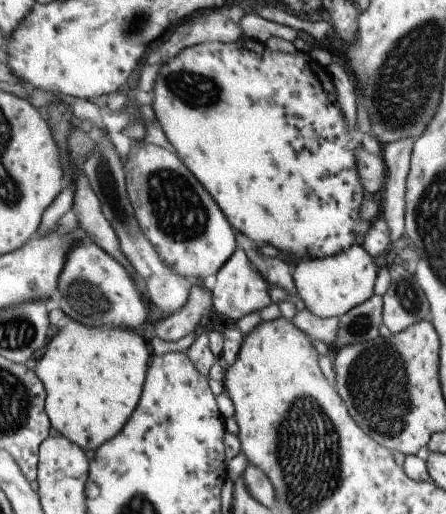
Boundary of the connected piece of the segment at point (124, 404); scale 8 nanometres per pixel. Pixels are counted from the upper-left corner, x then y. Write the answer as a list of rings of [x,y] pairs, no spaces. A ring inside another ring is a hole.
[[[64,319],[57,332],[49,336],[44,349],[32,363],[32,369],[45,391],[44,411],[50,427],[79,450],[95,451],[103,441],[115,437],[125,425],[131,411],[137,407],[141,383],[147,370],[151,351],[143,339],[126,328],[86,327],[75,321]]]

